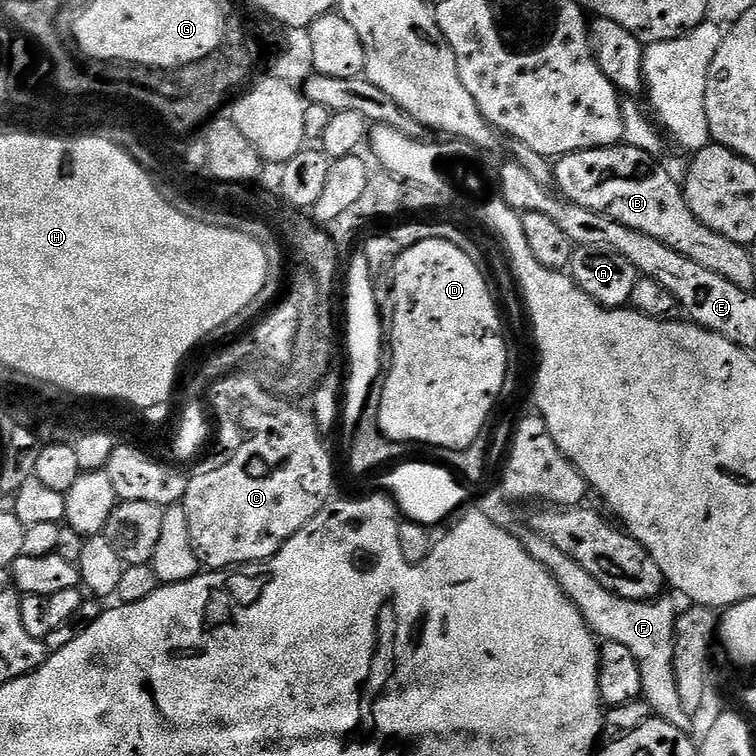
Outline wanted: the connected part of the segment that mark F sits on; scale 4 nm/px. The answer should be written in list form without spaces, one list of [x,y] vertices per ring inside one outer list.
[[[527,523],[511,525],[510,531],[518,538],[526,554],[534,558],[534,562],[546,566],[546,570],[556,579],[558,586],[562,586],[570,602],[574,602],[574,606],[580,611],[593,634],[601,641],[613,640],[622,643],[631,654],[634,654],[641,672],[642,698],[649,709],[659,719],[678,726],[678,730],[691,733],[694,720],[693,717],[682,714],[678,686],[675,685],[675,624],[678,612],[677,609],[672,609],[671,602],[664,600],[665,598],[653,601],[622,598],[606,590],[606,586],[602,586],[602,582],[594,578],[594,574],[586,574],[586,570],[582,570],[582,566],[578,566],[574,558],[570,558],[563,550],[558,550],[554,542],[542,538],[542,534],[528,527]]]

